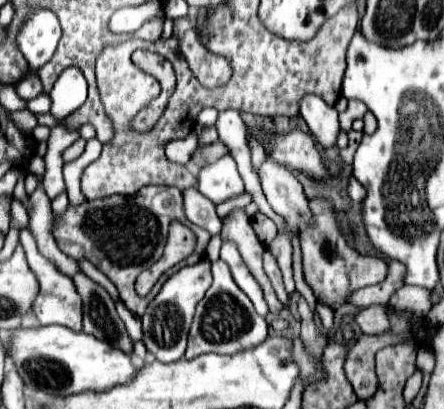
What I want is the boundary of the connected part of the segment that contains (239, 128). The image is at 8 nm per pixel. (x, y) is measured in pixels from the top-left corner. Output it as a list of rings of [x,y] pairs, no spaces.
[[[233,110],[221,112],[215,126],[217,126],[217,132],[219,132],[219,140],[229,148],[229,154],[235,158],[235,162],[239,166],[239,174],[241,174],[241,178],[245,182],[245,188],[253,194],[253,202],[259,206],[259,212],[269,216],[277,225],[278,231],[283,232],[285,230],[285,222],[267,204],[267,200],[265,200],[265,196],[261,192],[259,178],[251,170],[251,154],[249,154],[247,138],[245,138],[247,126],[243,124],[239,112],[233,112]]]

